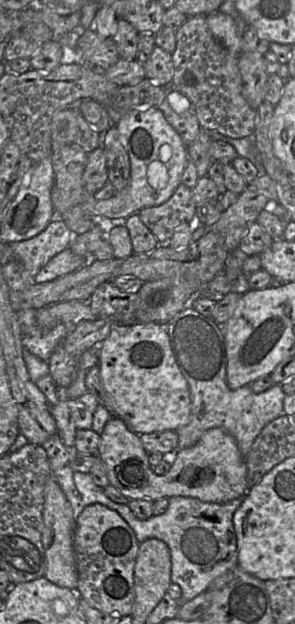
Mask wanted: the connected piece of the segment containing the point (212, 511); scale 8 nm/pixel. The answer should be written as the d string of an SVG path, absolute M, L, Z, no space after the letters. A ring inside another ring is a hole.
M74 471L73 476L85 506L99 503L118 512L133 529L139 543L148 538L157 538L167 544L171 555L171 582L178 584L182 590L181 598L176 600L179 606L206 591L214 579L237 566L238 546L233 516L241 506L243 497L218 504L192 497L173 496L168 498L169 505L164 514L140 520L128 504L118 504L108 498L89 473Z

